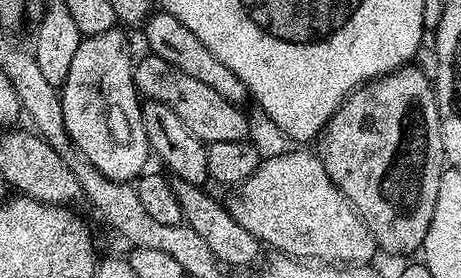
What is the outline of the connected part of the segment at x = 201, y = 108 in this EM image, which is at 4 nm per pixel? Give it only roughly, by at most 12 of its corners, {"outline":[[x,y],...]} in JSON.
{"outline":[[158,56],[135,91],[170,106],[205,145],[248,140],[244,108]]}

